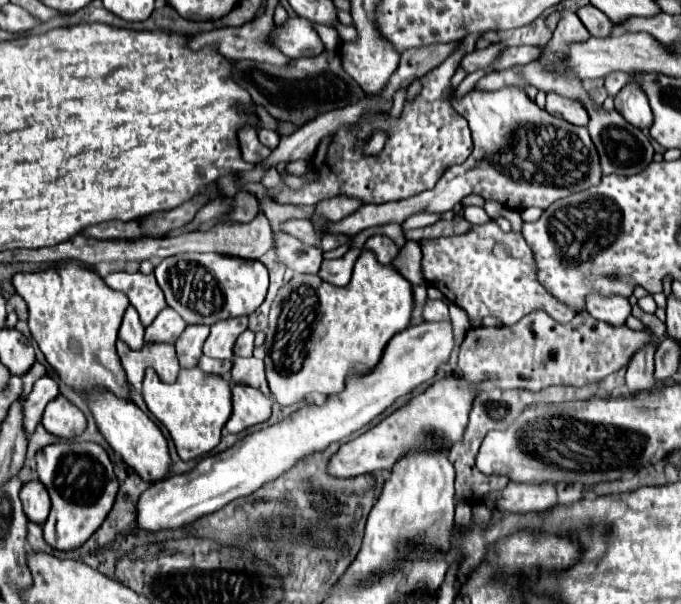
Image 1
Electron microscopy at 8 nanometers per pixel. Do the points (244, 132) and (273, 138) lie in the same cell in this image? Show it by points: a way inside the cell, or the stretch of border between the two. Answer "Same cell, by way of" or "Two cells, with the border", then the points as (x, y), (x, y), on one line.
Two cells, with the border (257, 129), (259, 141), (261, 141), (263, 145), (266, 145), (267, 147), (270, 147), (272, 149)

